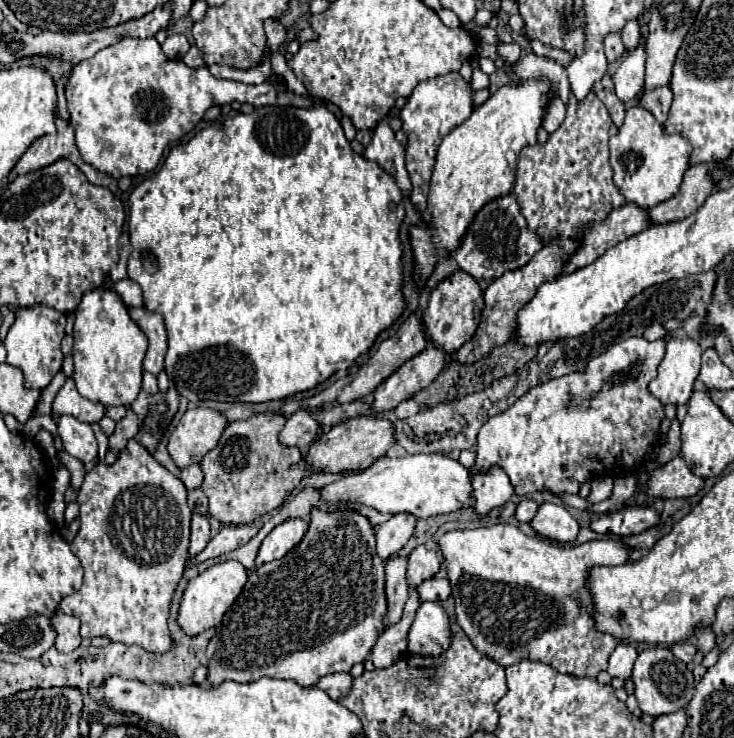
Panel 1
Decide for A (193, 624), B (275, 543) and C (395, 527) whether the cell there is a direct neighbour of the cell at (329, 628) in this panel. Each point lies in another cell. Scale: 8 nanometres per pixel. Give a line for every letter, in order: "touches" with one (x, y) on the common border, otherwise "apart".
A: touches (233, 602)
B: touches (289, 551)
C: touches (376, 546)

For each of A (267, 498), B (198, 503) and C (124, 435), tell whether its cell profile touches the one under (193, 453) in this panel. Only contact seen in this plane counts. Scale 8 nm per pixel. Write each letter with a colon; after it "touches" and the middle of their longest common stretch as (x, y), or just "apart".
A: touches (215, 445)
B: apart
C: apart

